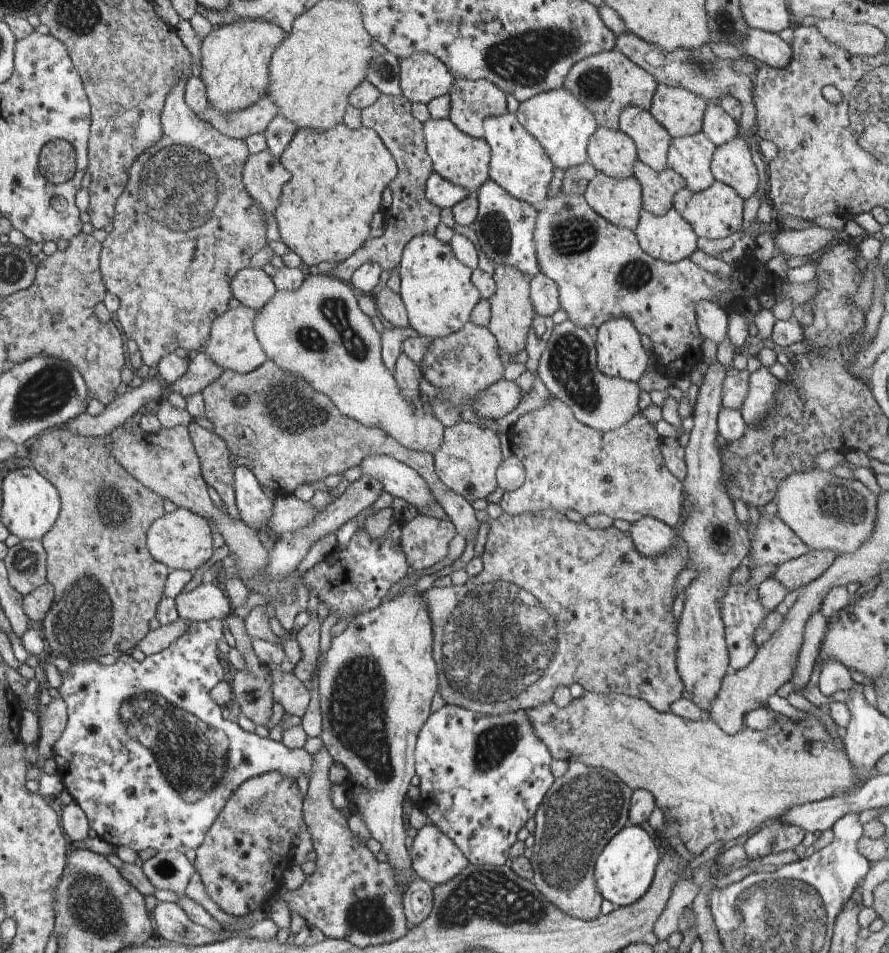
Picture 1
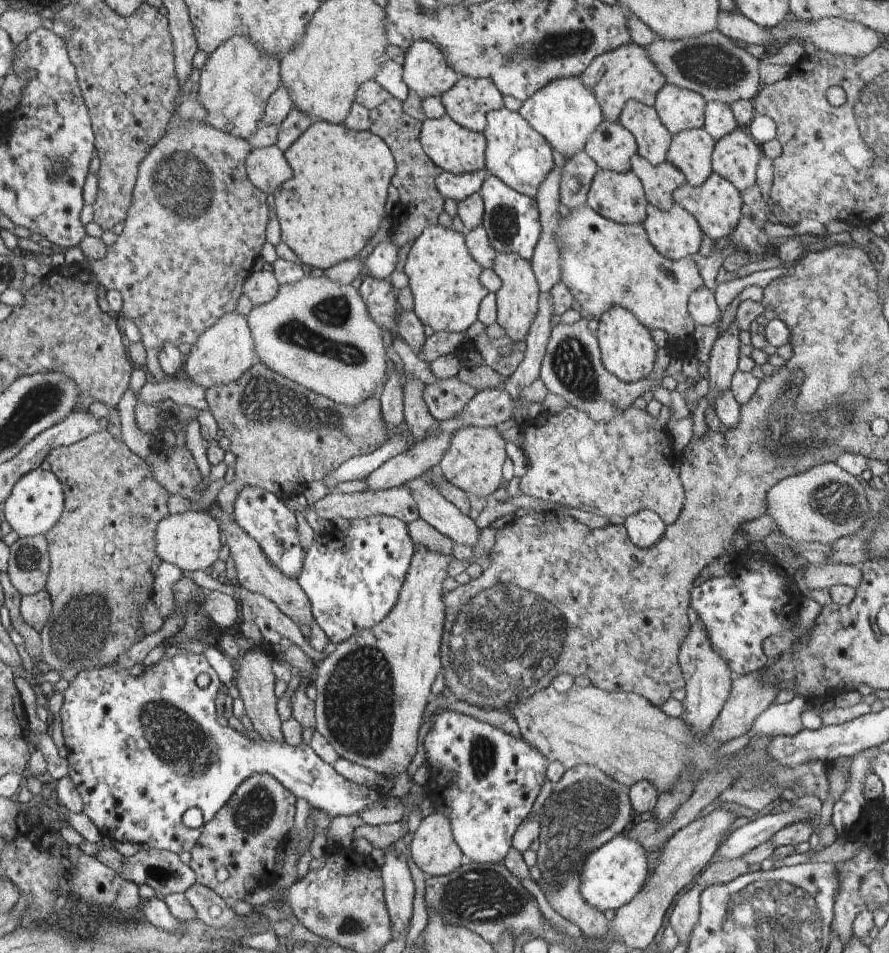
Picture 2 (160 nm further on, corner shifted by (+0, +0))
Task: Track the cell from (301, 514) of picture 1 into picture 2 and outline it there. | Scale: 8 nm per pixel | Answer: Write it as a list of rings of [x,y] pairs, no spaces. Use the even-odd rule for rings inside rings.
[[[403,485],[387,490],[377,490],[377,492],[358,491],[347,494],[334,492],[334,494],[329,494],[329,496],[324,496],[321,500],[316,501],[312,508],[317,517],[325,518],[330,522],[335,517],[342,517],[350,521],[358,517],[386,515],[401,519],[403,523],[407,524],[419,517],[417,510],[415,510],[415,502],[413,496],[411,496],[411,490]]]

